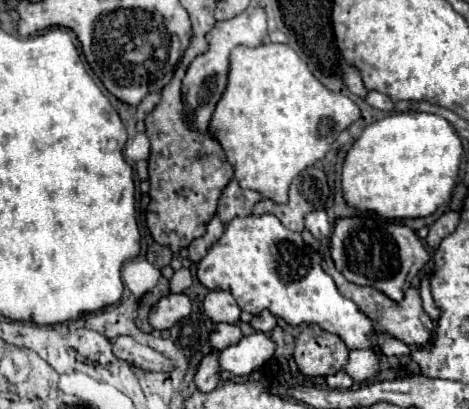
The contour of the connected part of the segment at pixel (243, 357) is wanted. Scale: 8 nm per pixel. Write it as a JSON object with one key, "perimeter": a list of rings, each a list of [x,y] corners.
{"perimeter":[[[254,332],[220,354],[220,368],[234,376],[250,376],[272,358],[274,348],[276,344],[264,332]]]}

